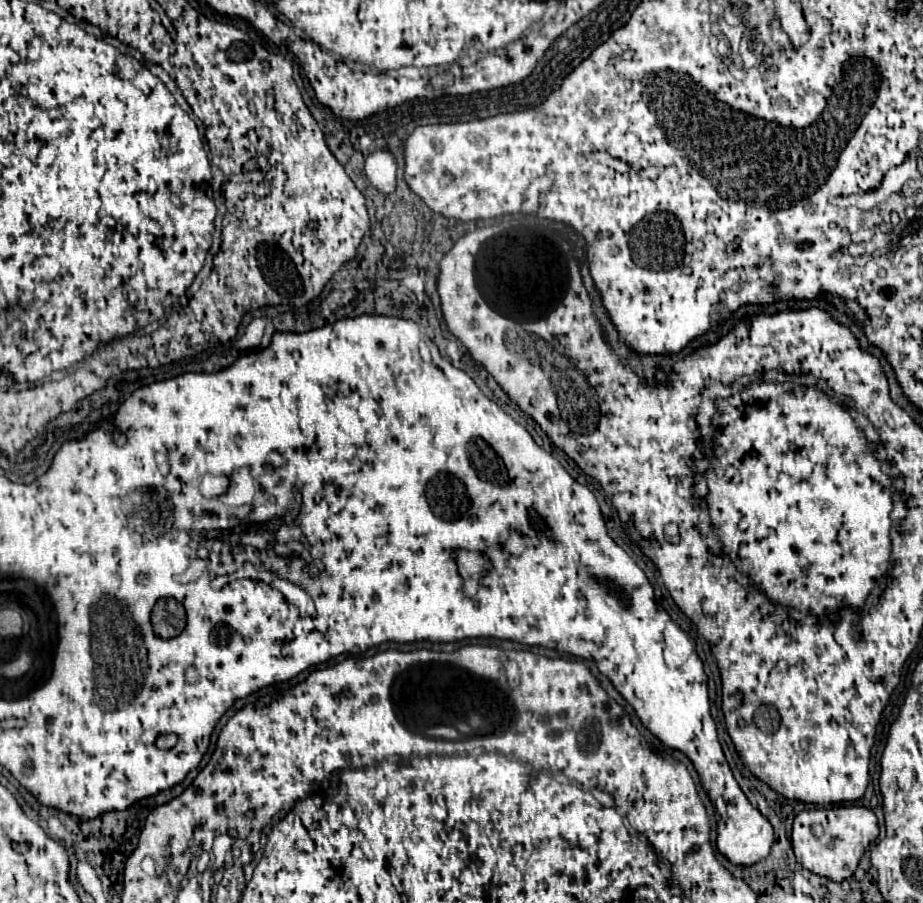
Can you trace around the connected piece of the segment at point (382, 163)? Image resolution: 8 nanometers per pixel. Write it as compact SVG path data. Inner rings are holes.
M369 156L365 162L365 174L369 182L381 192L395 190L395 160L393 156Z

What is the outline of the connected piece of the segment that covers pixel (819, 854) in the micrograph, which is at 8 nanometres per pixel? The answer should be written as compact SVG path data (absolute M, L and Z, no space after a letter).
M833 806L803 810L793 820L793 850L797 862L819 876L831 878L835 882L853 876L861 854L879 836L877 816L865 806Z

